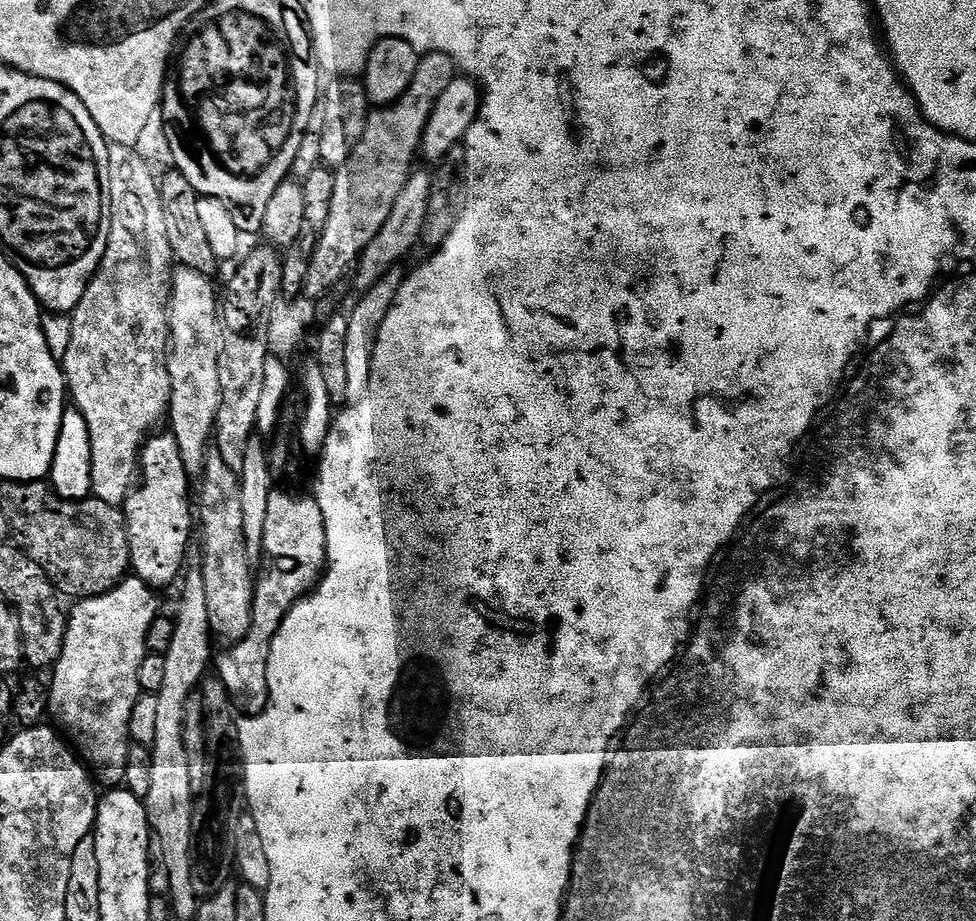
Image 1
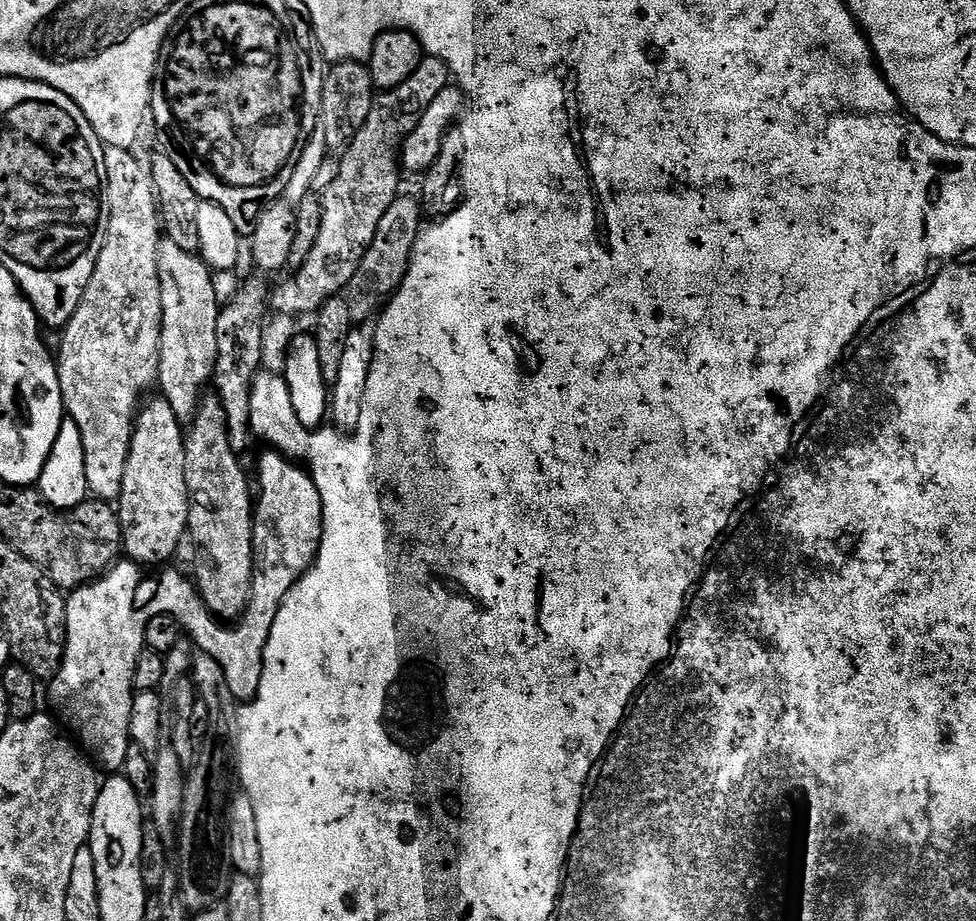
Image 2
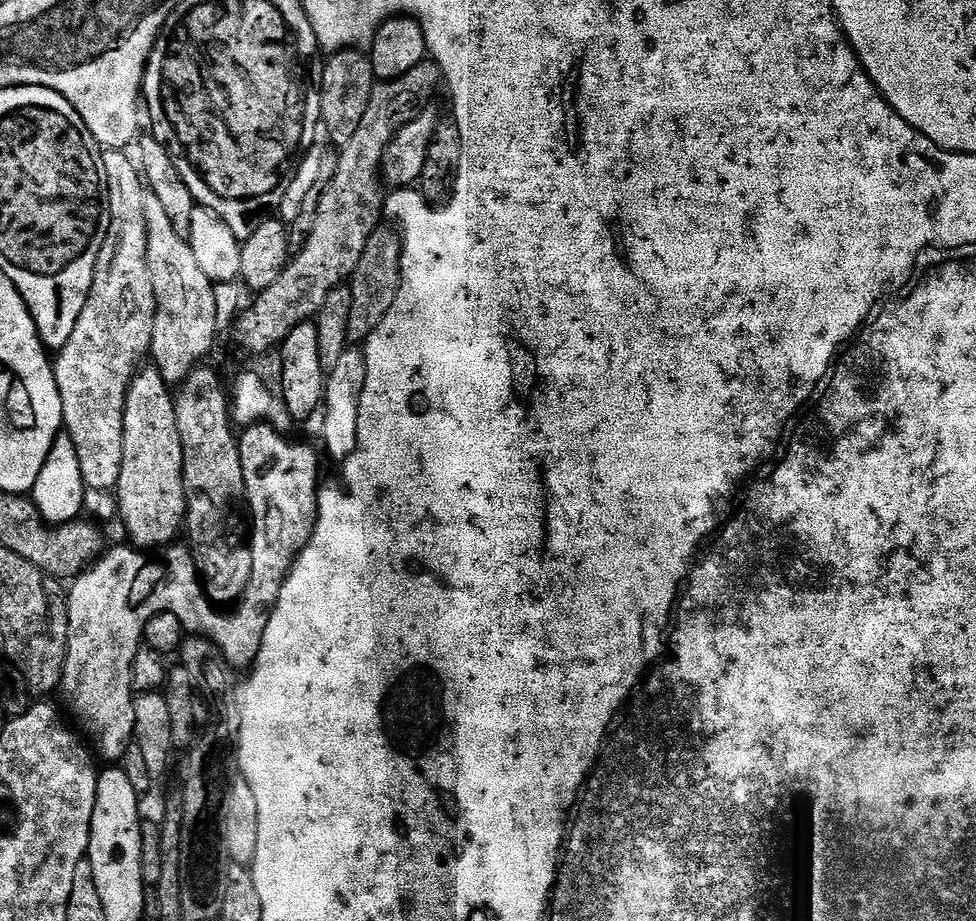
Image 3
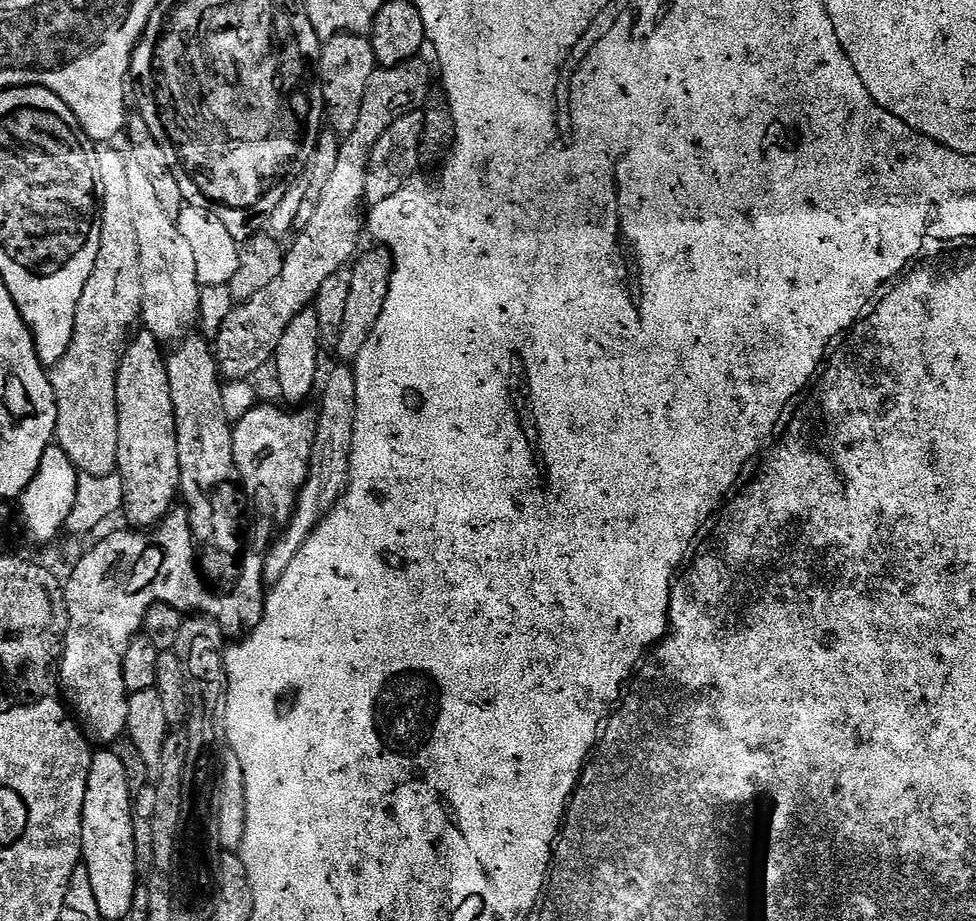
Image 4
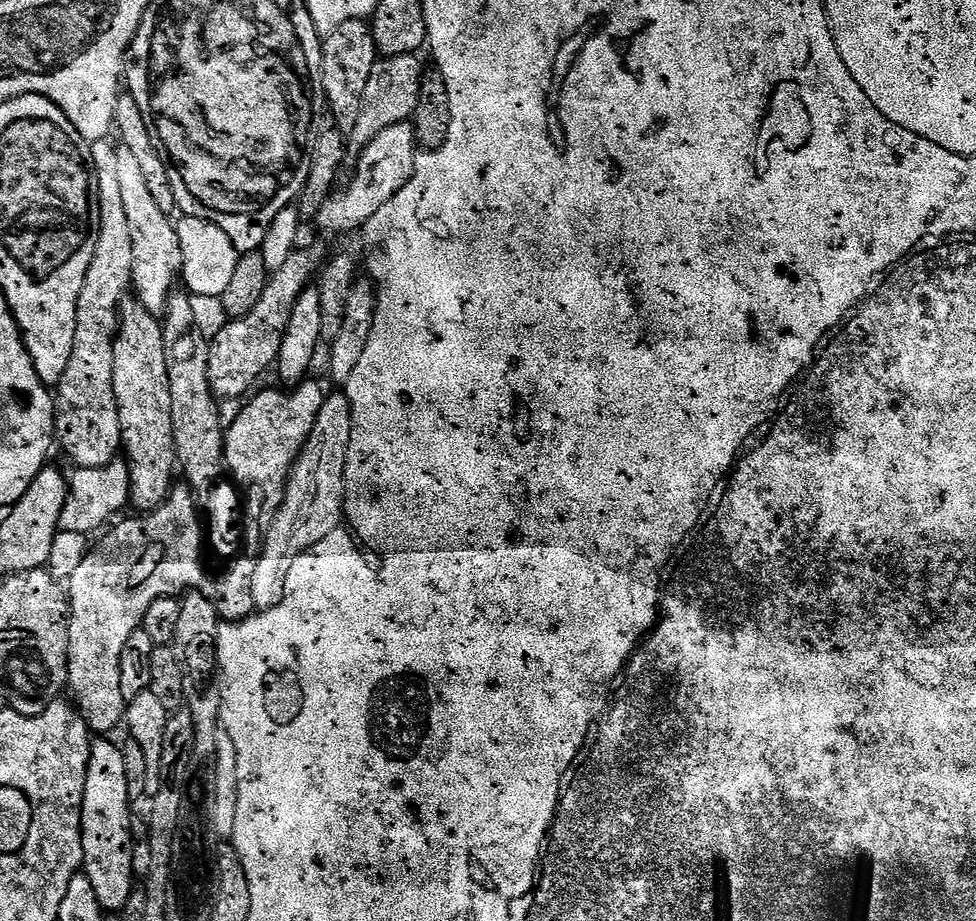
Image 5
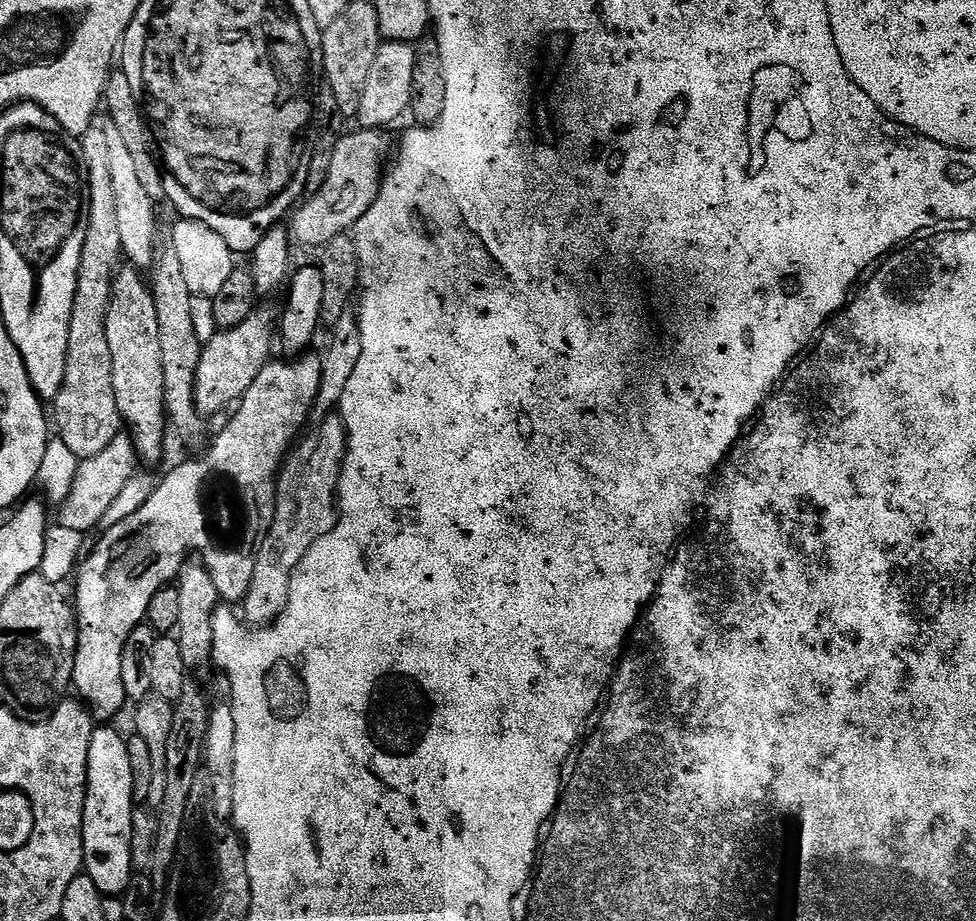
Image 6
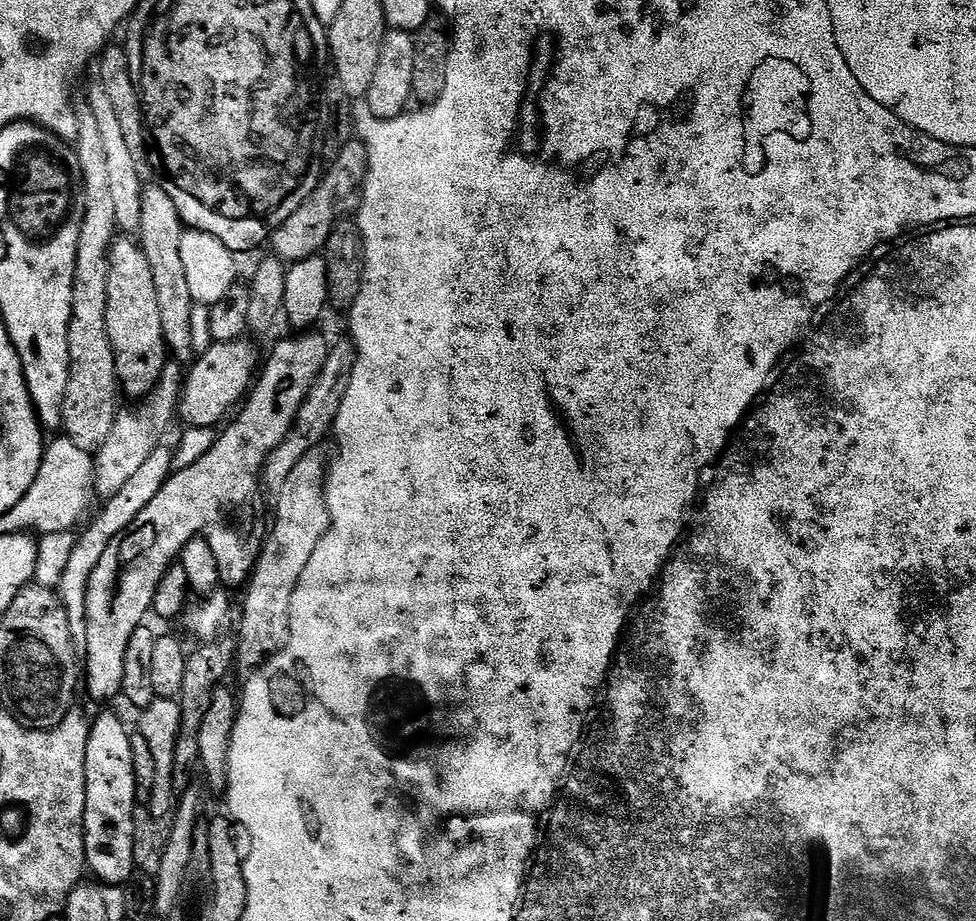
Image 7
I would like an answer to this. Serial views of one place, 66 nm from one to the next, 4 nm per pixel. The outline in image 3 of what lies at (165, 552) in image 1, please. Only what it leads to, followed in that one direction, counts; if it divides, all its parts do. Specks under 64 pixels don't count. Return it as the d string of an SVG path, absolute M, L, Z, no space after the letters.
M144 366L132 377L124 407L122 466L114 489L118 520L124 523L131 547L163 549L181 535L188 503L184 489L184 451L178 434L176 402L170 385L155 366Z

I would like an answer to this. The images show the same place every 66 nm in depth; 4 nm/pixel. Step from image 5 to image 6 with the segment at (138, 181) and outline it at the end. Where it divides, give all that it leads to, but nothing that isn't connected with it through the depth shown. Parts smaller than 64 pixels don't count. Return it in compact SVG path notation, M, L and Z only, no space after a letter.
M110 122L105 123L102 143L110 150L110 180L114 186L114 202L118 205L118 231L121 232L124 256L127 263L137 269L151 269L158 255L158 247L156 248L157 205L150 198L150 194L146 194L142 182L138 182L138 170L134 166L134 158L130 150L126 150L126 145L122 143L122 134L118 134L118 126Z

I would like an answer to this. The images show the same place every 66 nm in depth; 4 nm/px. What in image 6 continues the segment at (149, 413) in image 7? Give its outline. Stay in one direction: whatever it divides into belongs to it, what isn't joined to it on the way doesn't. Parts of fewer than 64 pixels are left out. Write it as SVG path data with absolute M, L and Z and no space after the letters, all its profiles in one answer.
M126 432L117 435L101 454L81 461L71 493L61 507L63 510L58 518L59 525L85 534L91 533L90 530L94 528L97 529L114 500L122 494L132 477L137 475L137 466L140 466L140 459L135 439Z

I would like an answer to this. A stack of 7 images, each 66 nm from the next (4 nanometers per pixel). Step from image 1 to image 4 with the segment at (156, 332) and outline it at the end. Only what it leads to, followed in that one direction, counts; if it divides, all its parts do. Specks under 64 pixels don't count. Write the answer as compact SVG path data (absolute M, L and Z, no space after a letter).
M118 153L101 155L102 170L102 242L98 246L98 262L94 262L94 270L90 274L90 282L86 282L86 290L82 290L82 298L78 302L78 310L74 318L74 338L70 342L70 350L51 369L50 379L56 395L55 443L74 462L77 473L86 475L110 475L117 471L118 462L118 406L116 405L116 379L120 357L130 339L128 327L141 319L144 310L144 291L142 290L142 270L138 254L138 233L134 230L134 206L130 204L130 178L128 164Z

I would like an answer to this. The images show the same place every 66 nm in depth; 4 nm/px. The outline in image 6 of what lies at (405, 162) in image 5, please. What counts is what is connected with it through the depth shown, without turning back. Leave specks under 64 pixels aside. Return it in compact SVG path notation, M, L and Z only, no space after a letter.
M359 130L353 136L344 136L335 141L333 158L325 185L315 191L304 203L291 213L291 239L304 248L323 249L334 238L351 233L370 206L380 194L382 171L380 172L380 156L384 156L391 146L388 136L380 136L376 130Z

